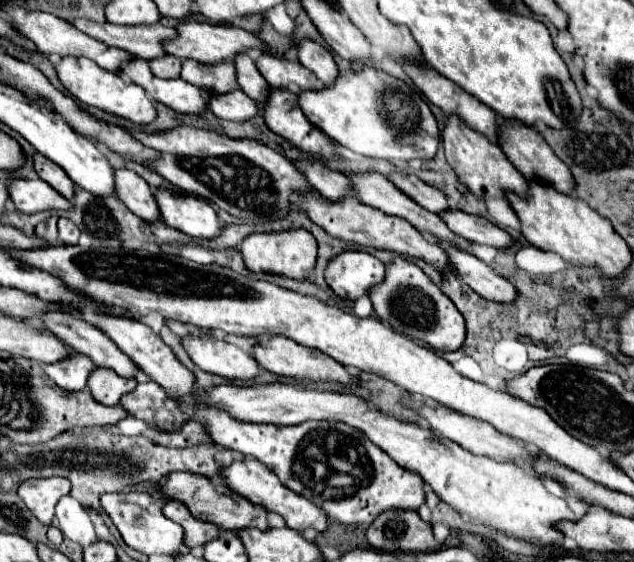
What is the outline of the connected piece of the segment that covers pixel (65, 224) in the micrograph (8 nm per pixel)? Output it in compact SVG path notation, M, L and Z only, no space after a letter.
M59 218L59 244L65 246L73 246L79 240L79 228L75 228L75 224L71 224L71 220L67 218Z

